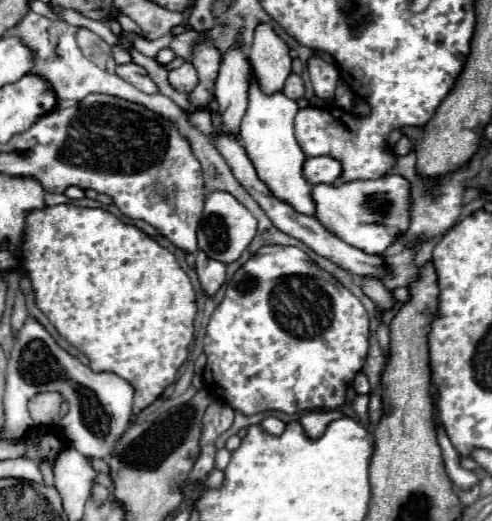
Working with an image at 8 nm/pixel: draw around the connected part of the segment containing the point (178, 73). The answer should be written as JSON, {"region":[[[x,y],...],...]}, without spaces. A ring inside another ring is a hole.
{"region":[[[183,63],[181,67],[171,69],[171,85],[181,93],[191,93],[193,87],[197,85],[197,81],[199,81],[199,77],[191,63]]]}

